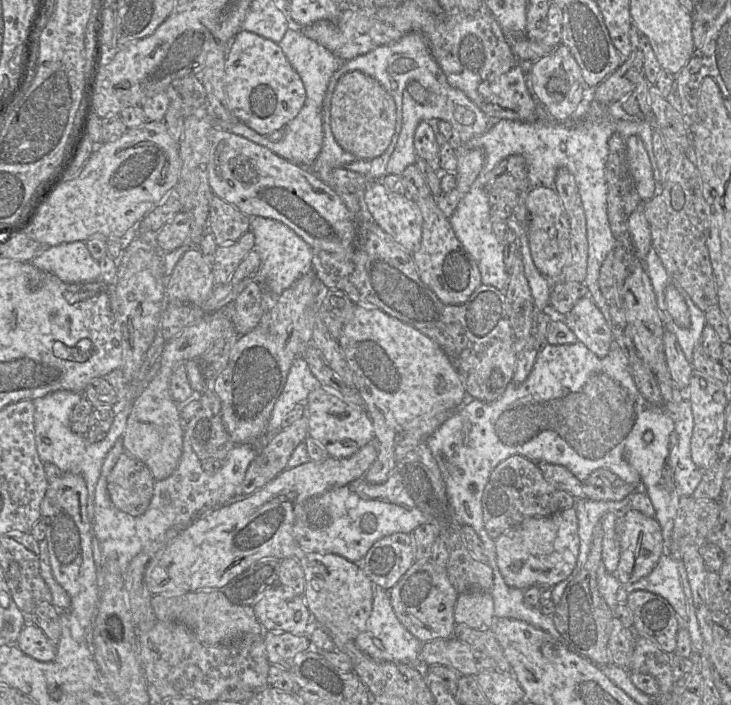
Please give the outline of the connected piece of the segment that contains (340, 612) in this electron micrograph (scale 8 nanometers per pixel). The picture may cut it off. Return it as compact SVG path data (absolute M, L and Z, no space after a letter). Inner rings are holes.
M295 540L293 543L293 559L299 562L305 576L305 592L303 599L307 604L315 624L323 627L329 635L344 634L354 640L366 627L371 614L374 584L365 575L358 564L337 554L322 554L303 549Z

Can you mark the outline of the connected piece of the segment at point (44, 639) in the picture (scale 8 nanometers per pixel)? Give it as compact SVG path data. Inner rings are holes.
M34 624L24 626L16 646L26 655L41 662L51 662L57 654L56 644Z

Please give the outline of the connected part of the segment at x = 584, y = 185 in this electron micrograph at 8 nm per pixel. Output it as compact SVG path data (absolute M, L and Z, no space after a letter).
M593 102L595 110L589 116L601 117L592 127L567 126L568 135L560 137L569 138L570 141L547 141L549 149L548 157L540 157L541 161L541 185L537 187L554 188L555 175L560 168L565 168L575 179L586 218L586 232L588 240L587 274L584 285L588 289L588 297L600 309L603 307L603 296L598 285L599 269L608 253L615 246L617 239L611 232L607 217L607 185L605 178L605 163L608 155L608 140L613 133L618 133L625 139L631 135L638 136L647 148L651 165L655 172L660 174L656 158L653 152L652 136L653 127L645 119L615 119L607 115L602 105Z

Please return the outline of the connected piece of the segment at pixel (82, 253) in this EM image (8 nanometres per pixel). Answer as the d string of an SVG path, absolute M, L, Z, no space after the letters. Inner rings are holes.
M85 241L49 246L31 262L58 276L65 283L92 283L101 280L101 269Z

